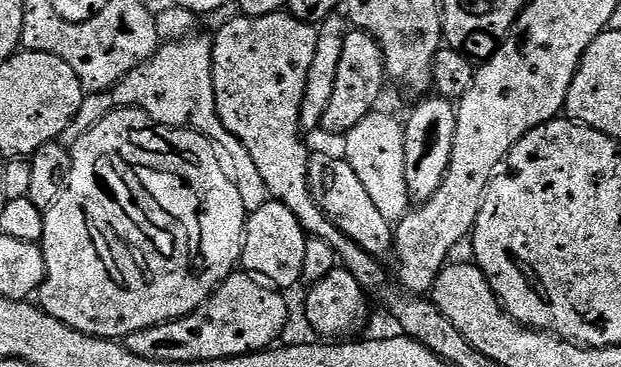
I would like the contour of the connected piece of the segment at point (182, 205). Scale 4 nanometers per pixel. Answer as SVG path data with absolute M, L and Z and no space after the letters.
M117 107L107 113L93 129L85 131L75 145L71 146L70 152L72 170L68 176L68 185L60 198L44 214L42 248L44 271L50 278L50 283L40 286L38 305L54 319L66 323L71 329L77 329L88 337L126 339L143 329L187 317L198 306L204 304L240 265L240 256L244 250L244 228L248 226L250 215L246 207L242 207L242 195L238 195L233 174L224 170L225 162L217 146L204 134L196 132L195 129L172 129L169 125L160 125L153 117L135 107Z

